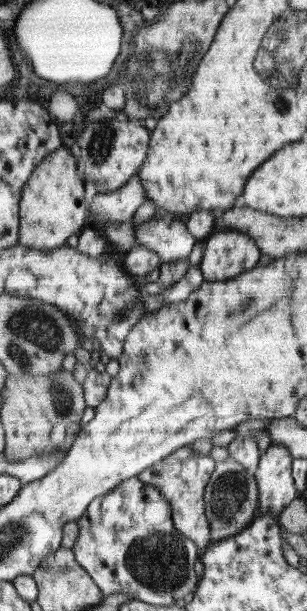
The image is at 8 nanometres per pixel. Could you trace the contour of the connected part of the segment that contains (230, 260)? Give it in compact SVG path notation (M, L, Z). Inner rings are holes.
M236 230L213 232L203 243L204 257L199 268L206 282L227 280L255 268L262 255L249 235Z

